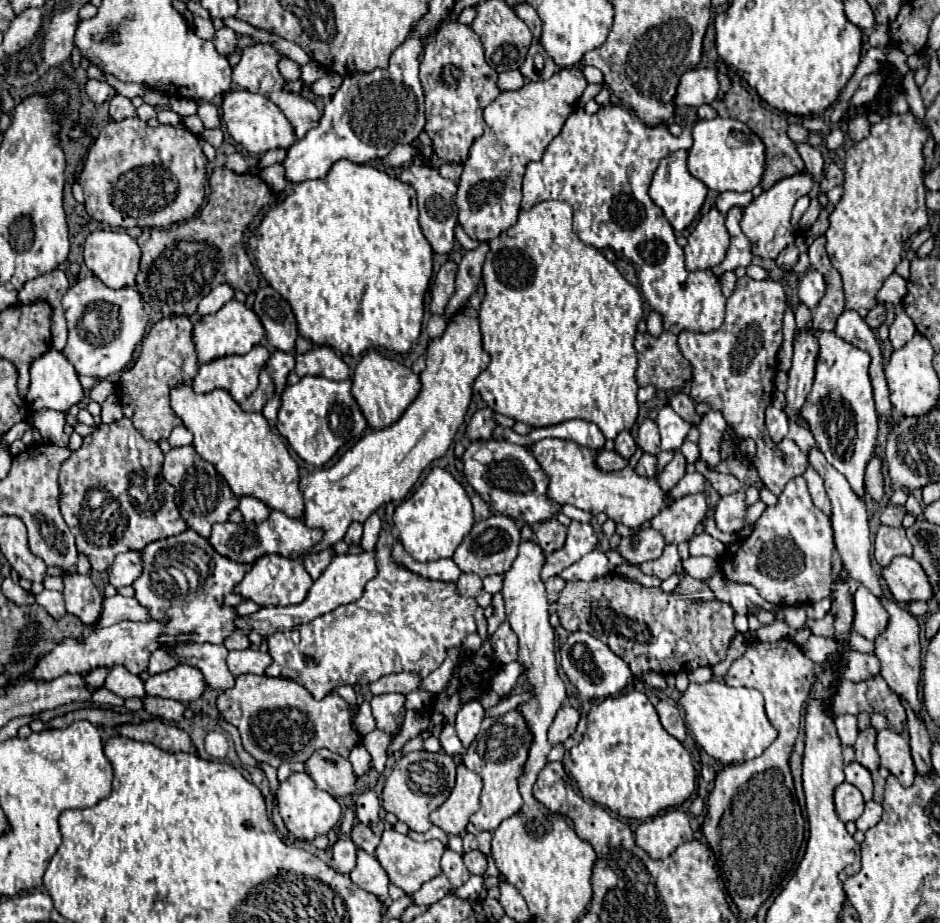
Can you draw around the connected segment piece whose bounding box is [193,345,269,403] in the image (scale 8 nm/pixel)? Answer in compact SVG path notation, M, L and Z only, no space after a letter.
M255 345L247 355L229 355L201 365L195 379L195 393L209 393L213 389L225 389L237 403L243 403L255 389L261 367L269 361L269 351L263 345Z

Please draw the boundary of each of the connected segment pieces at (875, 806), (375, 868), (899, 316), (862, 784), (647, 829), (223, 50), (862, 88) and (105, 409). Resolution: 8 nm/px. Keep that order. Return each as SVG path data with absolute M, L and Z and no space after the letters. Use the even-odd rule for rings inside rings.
M875 801L865 803L865 811L863 811L863 815L855 821L857 829L859 829L859 831L867 831L867 829L875 827L875 825L879 823L879 819L881 819L881 813L883 813L883 809L881 809L879 803L875 803Z
M359 849L357 853L357 867L351 871L351 879L361 889L373 893L381 903L389 903L387 873L383 871L381 863L373 855L365 853L363 849Z
M897 305L897 307L895 307L895 321L893 321L893 325L889 327L889 341L891 341L893 349L903 347L907 341L913 339L915 333L917 333L917 329L915 329L911 317L903 311L901 305Z
M857 761L845 765L845 781L855 785L863 793L865 801L871 799L871 795L873 795L873 781L871 781L871 773L863 765L859 765Z
M677 809L643 821L635 831L637 845L651 859L665 859L679 845L691 839L693 839L693 831L689 827L689 817L687 813Z
M227 27L219 29L215 33L215 37L213 37L213 45L219 51L219 55L229 57L237 49L237 35L235 35L235 31L233 29L227 29Z
M879 71L863 77L863 81L861 81L861 85L857 87L851 103L853 103L853 105L865 105L865 103L873 101L873 97L875 97L877 91L879 91L879 85L881 85L881 73L879 73Z
M109 395L103 403L101 403L101 421L103 423L113 423L113 421L119 421L123 417L123 411L121 411L121 405L119 405L119 399L115 395Z

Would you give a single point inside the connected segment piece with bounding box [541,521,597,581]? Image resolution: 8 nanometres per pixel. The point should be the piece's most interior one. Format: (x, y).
(581, 539)

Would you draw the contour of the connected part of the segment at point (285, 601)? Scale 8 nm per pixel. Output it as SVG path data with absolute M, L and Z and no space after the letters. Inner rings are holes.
M261 555L253 567L247 571L241 583L235 585L233 593L241 595L243 599L255 601L261 607L273 607L273 605L297 605L305 599L313 585L313 579L303 567L301 559L285 559L281 555Z

